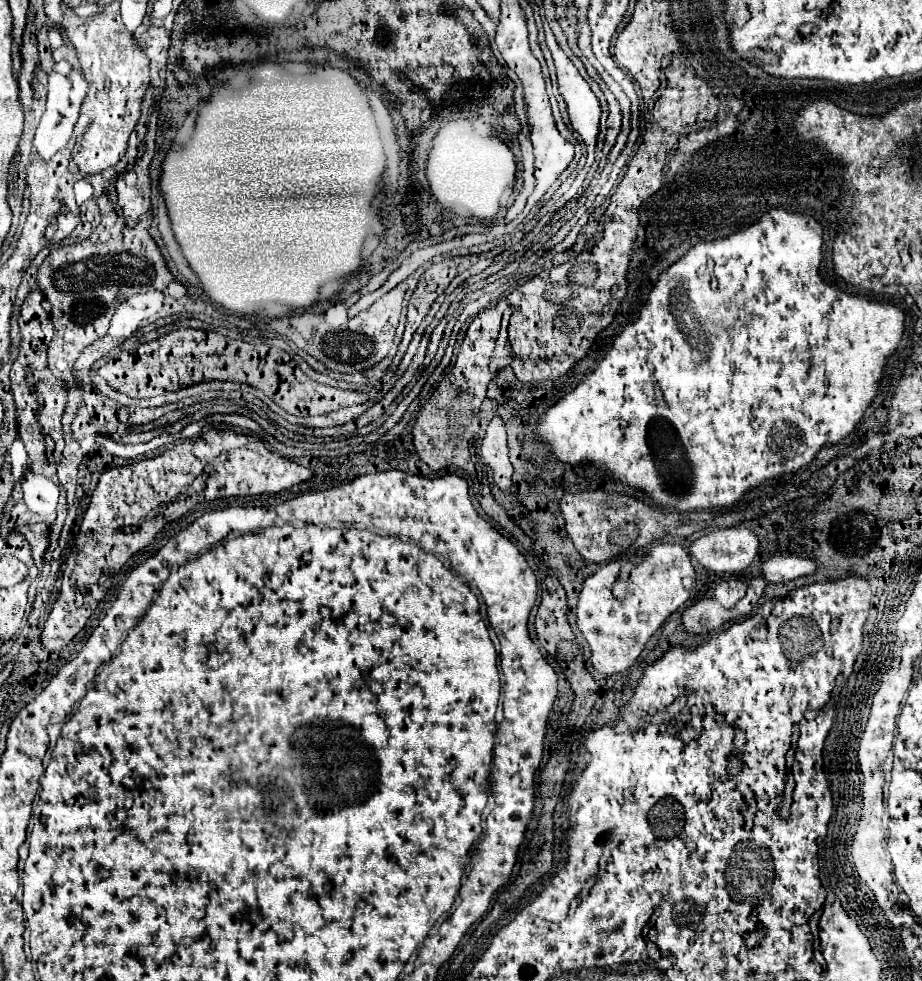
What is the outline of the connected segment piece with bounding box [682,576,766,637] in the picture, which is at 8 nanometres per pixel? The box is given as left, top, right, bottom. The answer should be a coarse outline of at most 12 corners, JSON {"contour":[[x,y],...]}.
{"contour":[[754,576],[732,610],[703,598],[682,614],[687,635],[718,632],[749,615],[766,580]]}

